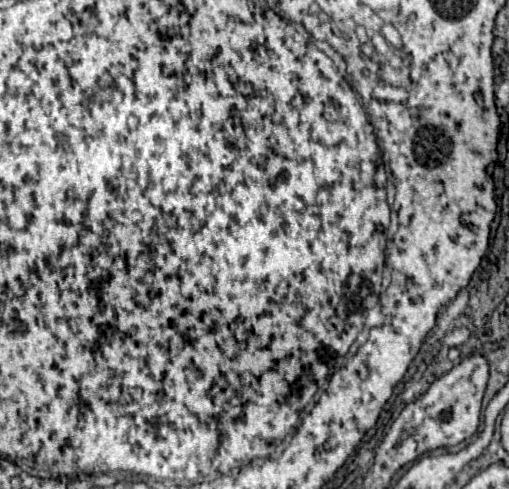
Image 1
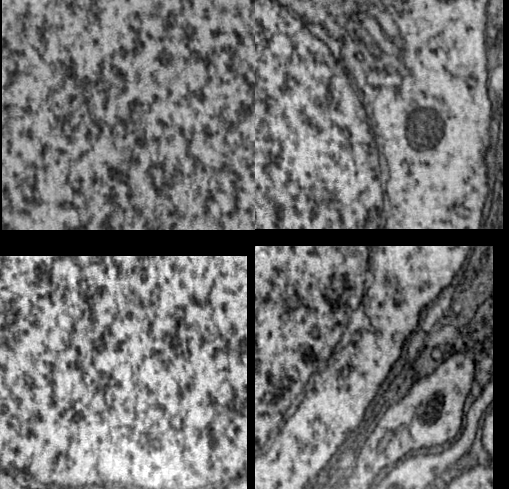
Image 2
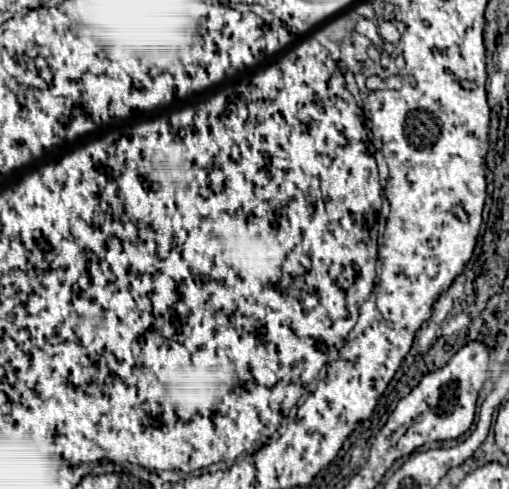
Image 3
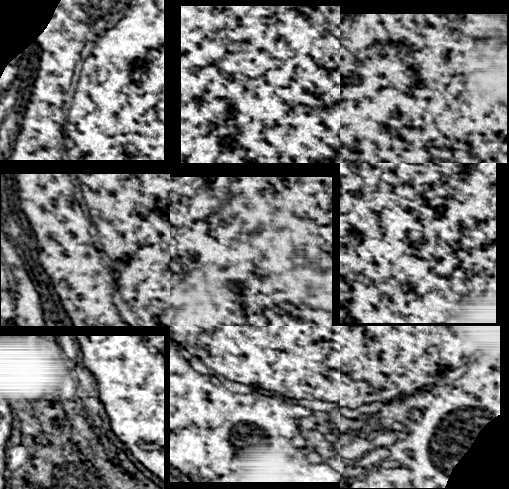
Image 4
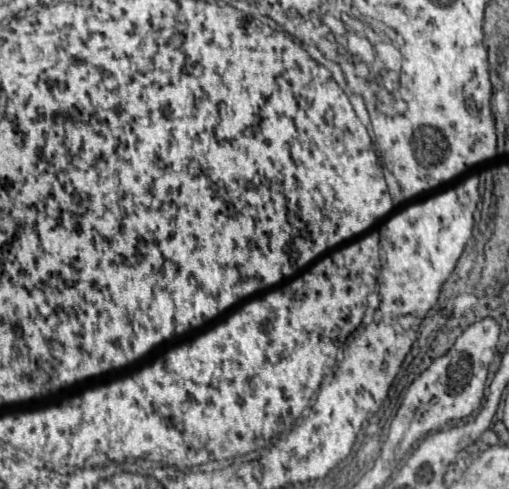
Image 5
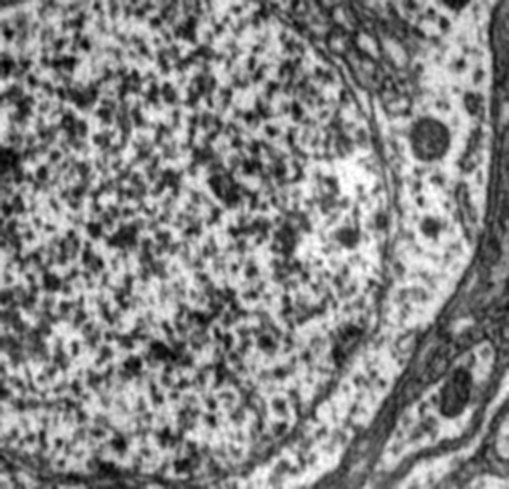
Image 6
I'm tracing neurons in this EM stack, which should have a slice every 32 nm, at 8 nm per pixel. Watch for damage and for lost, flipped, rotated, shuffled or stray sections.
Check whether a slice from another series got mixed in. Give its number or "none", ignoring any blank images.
none

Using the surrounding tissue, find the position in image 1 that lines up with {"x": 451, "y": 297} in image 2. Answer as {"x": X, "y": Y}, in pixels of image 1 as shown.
{"x": 468, "y": 296}

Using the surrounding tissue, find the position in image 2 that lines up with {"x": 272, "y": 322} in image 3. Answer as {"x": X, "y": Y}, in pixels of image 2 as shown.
{"x": 261, "y": 334}

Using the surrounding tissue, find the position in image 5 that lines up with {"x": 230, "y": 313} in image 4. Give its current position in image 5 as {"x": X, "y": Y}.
{"x": 314, "y": 240}

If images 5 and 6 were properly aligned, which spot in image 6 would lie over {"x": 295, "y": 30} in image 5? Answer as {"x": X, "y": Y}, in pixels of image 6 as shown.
{"x": 306, "y": 24}

